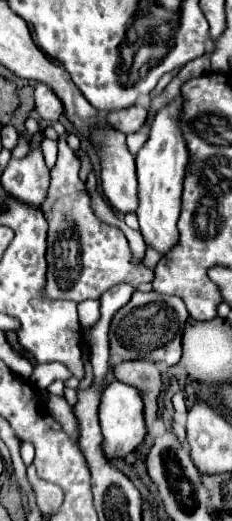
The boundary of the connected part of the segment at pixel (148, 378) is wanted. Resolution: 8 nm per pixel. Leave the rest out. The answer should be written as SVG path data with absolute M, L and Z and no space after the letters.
M129 360L115 366L115 378L119 382L125 382L129 386L139 388L139 394L143 398L143 414L147 428L153 428L153 422L157 418L157 396L161 392L161 374L153 362L147 360Z

